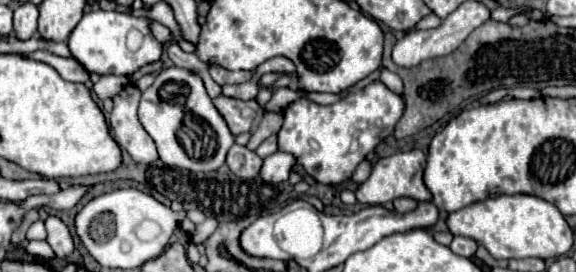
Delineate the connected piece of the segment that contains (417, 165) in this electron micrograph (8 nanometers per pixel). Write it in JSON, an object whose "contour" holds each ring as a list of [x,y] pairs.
{"contour":[[[420,149],[400,151],[400,153],[392,153],[388,157],[378,159],[372,167],[370,177],[364,183],[360,183],[356,189],[358,203],[362,203],[362,205],[384,205],[384,203],[394,201],[398,197],[412,197],[416,201],[430,201],[432,195],[422,181],[424,167],[426,167],[426,155]]]}

